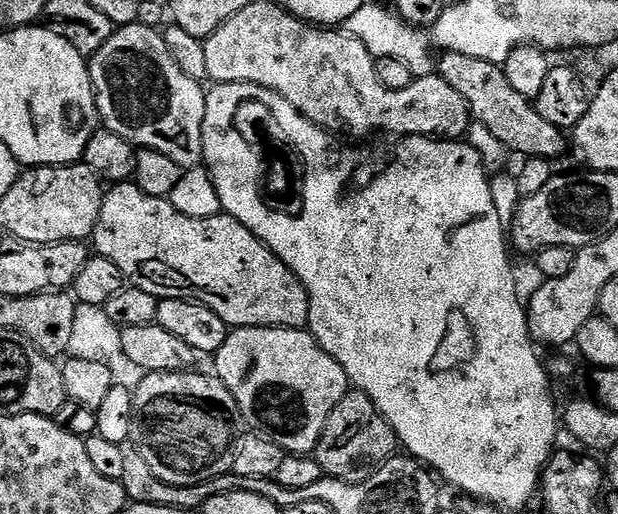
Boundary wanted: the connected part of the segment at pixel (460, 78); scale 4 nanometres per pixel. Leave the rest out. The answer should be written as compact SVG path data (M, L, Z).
M444 51L437 59L437 74L445 81L449 81L449 85L453 85L453 89L465 99L465 105L471 110L472 120L485 125L485 128L489 129L493 136L497 137L497 140L507 147L508 152L515 154L516 151L519 157L552 161L558 160L558 155L563 155L566 151L568 154L569 139L564 128L549 125L549 121L545 121L545 117L541 117L541 113L537 113L534 102L521 97L521 93L517 93L517 89L513 89L513 85L509 85L509 77L505 77L500 64L481 61L481 57L465 57L461 53Z

